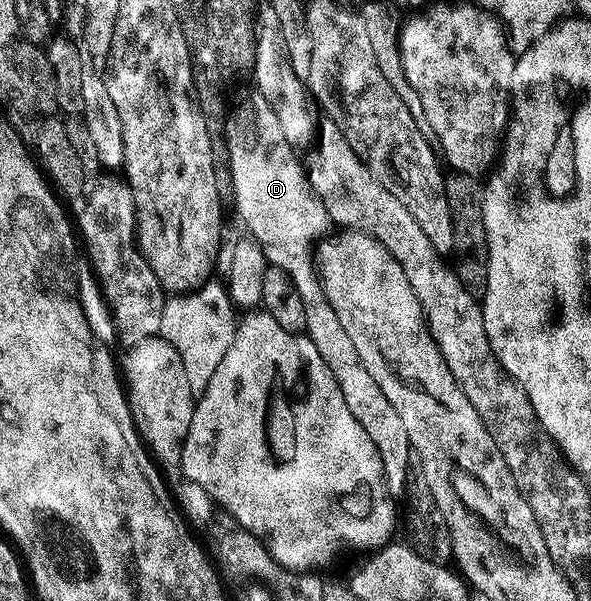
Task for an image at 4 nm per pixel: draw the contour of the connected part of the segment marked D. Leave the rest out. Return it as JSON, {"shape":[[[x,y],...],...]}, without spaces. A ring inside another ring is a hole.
{"shape":[[[259,96],[253,98],[253,102],[238,107],[236,115],[233,118],[231,115],[226,122],[226,139],[228,138],[226,169],[232,175],[231,197],[236,197],[236,210],[240,213],[245,228],[248,229],[245,231],[262,248],[267,265],[278,267],[292,280],[298,297],[302,300],[302,309],[306,312],[303,333],[314,344],[314,348],[318,348],[318,356],[326,360],[326,368],[334,372],[334,380],[338,380],[338,388],[342,392],[342,400],[346,400],[346,408],[350,408],[354,420],[362,424],[366,436],[370,436],[370,441],[374,443],[374,448],[382,460],[382,472],[388,495],[394,500],[403,499],[404,490],[408,487],[408,468],[414,462],[412,445],[406,436],[406,428],[402,425],[398,412],[394,412],[394,404],[386,400],[382,388],[378,388],[378,383],[370,376],[370,372],[366,372],[366,364],[362,364],[362,356],[358,356],[350,336],[346,336],[342,323],[338,321],[338,316],[334,316],[334,308],[330,308],[330,300],[326,300],[318,267],[314,261],[314,247],[329,233],[328,213],[320,203],[320,198],[313,193],[305,167],[300,167],[300,162],[296,159],[297,151],[286,140],[286,132],[282,132],[282,124],[278,116],[274,116],[265,98]]]}

